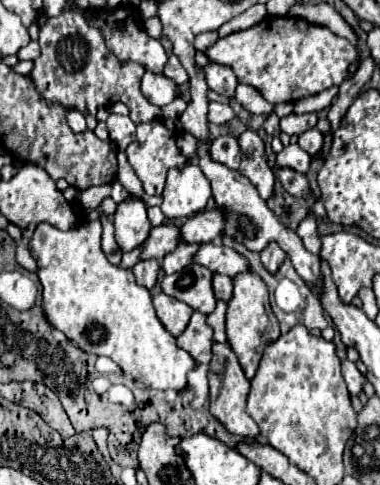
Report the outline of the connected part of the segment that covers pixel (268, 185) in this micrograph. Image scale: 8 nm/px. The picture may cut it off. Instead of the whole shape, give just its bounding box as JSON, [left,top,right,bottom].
[239,129,275,201]

